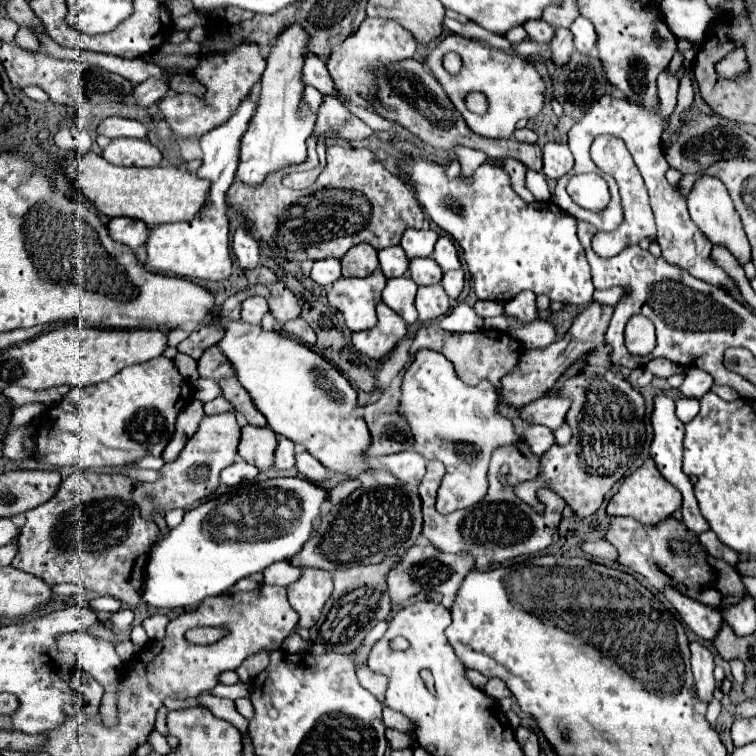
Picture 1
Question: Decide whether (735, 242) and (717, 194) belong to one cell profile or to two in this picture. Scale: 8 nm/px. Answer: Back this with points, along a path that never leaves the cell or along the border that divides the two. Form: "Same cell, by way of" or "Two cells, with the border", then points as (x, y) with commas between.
Same cell, by way of (729, 218)

